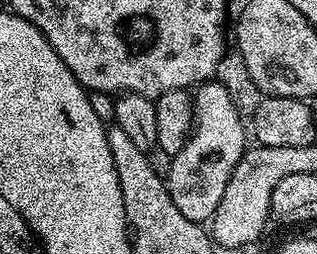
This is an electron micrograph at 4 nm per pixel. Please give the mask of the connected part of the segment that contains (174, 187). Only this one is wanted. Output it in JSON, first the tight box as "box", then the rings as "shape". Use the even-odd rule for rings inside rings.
{"box":[165,80,247,224],"shape":[[[208,80],[200,83],[194,89],[192,95],[192,106],[194,108],[194,120],[192,130],[187,137],[179,153],[172,155],[170,171],[165,179],[169,194],[173,199],[173,204],[181,211],[181,216],[187,220],[193,220],[200,224],[210,221],[215,214],[221,197],[225,194],[225,187],[229,184],[234,168],[240,162],[240,158],[247,149],[245,136],[247,128],[243,119],[235,106],[235,102],[230,92],[221,84],[219,80]]]}

